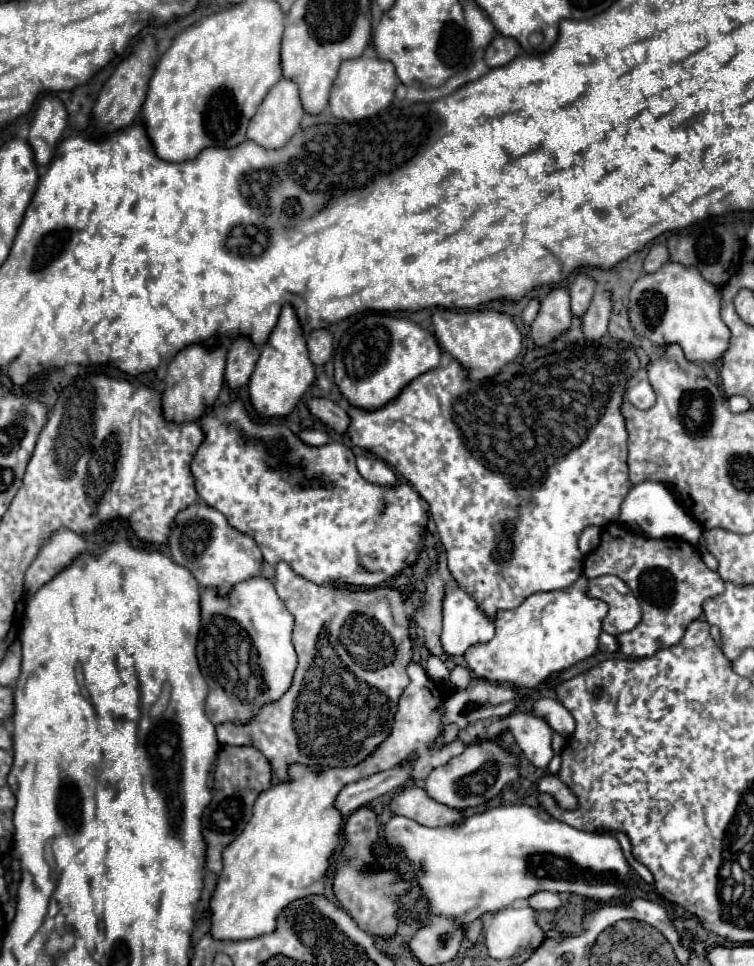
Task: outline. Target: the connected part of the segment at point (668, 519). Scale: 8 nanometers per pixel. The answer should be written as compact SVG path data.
M639 482L639 484L635 484L621 504L619 522L625 524L631 532L647 536L647 538L675 538L677 536L677 538L691 542L693 546L701 538L701 526L695 522L695 518L691 518L681 508L681 504L675 500L671 490L667 486L663 486L663 482Z

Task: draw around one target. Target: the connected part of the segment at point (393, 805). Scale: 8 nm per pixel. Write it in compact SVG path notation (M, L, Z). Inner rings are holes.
M407 786L389 802L391 814L403 814L421 826L447 826L461 820L461 812L429 798L423 788Z

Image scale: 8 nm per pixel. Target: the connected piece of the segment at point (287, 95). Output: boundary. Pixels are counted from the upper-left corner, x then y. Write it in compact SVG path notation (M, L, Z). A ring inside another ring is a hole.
M281 78L263 98L263 102L259 104L257 114L251 118L249 128L247 128L247 138L257 142L263 148L281 148L289 142L289 138L295 134L295 130L301 124L305 110L301 106L301 98L299 98L299 88L293 80L289 78Z

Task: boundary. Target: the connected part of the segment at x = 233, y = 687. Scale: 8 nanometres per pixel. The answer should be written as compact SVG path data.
M253 576L235 584L225 596L221 596L211 586L201 590L201 632L197 644L197 658L201 672L209 684L209 696L205 708L213 724L223 724L229 720L247 722L263 704L279 700L289 690L297 666L297 654L291 642L291 630L293 630L293 616L279 600L273 582L263 576Z

